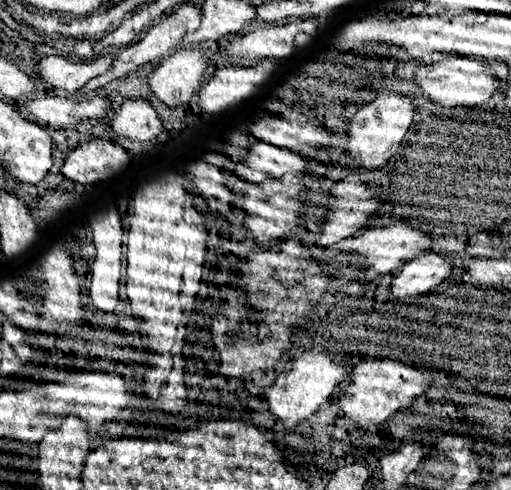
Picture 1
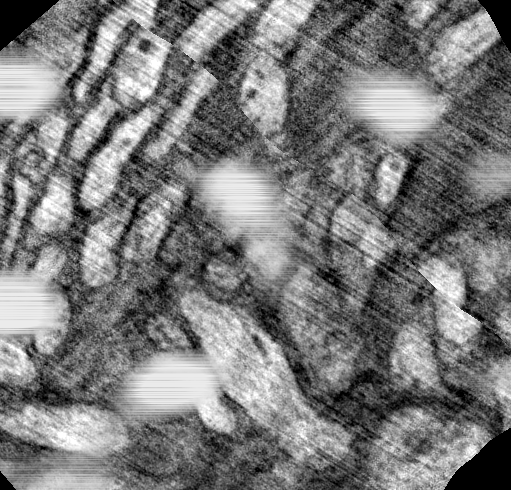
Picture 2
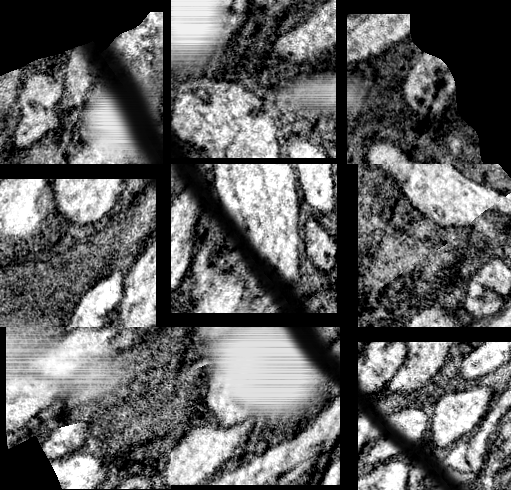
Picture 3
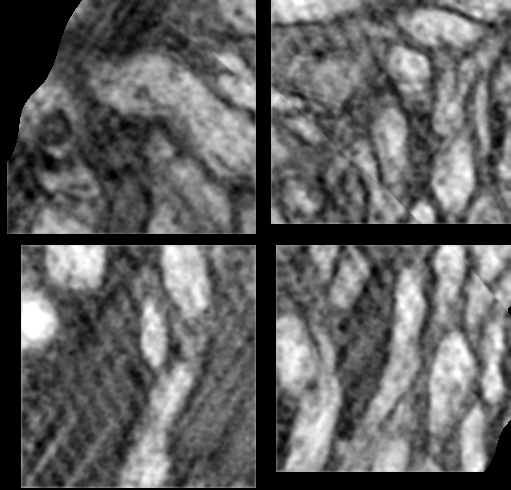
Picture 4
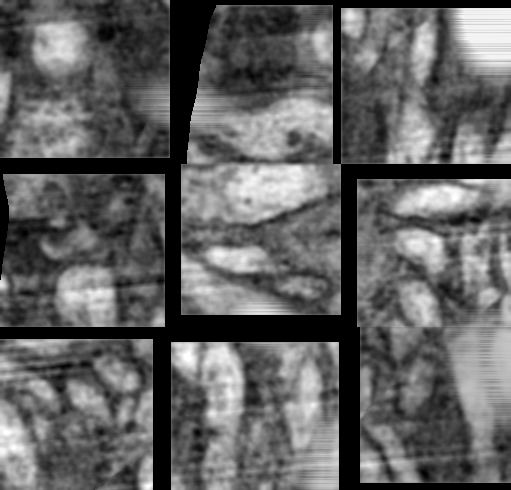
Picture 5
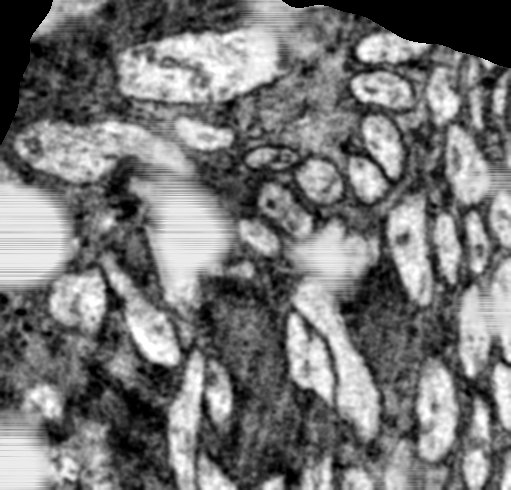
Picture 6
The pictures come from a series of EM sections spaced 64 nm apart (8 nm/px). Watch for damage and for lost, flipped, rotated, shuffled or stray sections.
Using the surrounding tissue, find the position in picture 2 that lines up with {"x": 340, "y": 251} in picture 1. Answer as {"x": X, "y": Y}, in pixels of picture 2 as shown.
{"x": 342, "y": 217}

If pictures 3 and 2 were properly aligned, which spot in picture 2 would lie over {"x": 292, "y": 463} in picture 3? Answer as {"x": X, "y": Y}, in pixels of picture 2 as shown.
{"x": 198, "y": 75}

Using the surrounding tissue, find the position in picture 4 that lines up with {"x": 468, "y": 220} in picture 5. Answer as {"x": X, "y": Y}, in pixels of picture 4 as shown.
{"x": 456, "y": 49}

